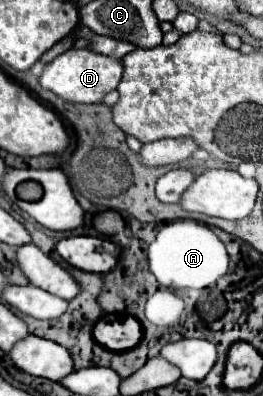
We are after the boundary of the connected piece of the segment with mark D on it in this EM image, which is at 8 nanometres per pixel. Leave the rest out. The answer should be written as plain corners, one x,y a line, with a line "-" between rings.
69,49
45,65
39,77
39,85
69,103
101,103
103,95
113,91
121,81
121,71
123,67
119,59
99,55
89,49

